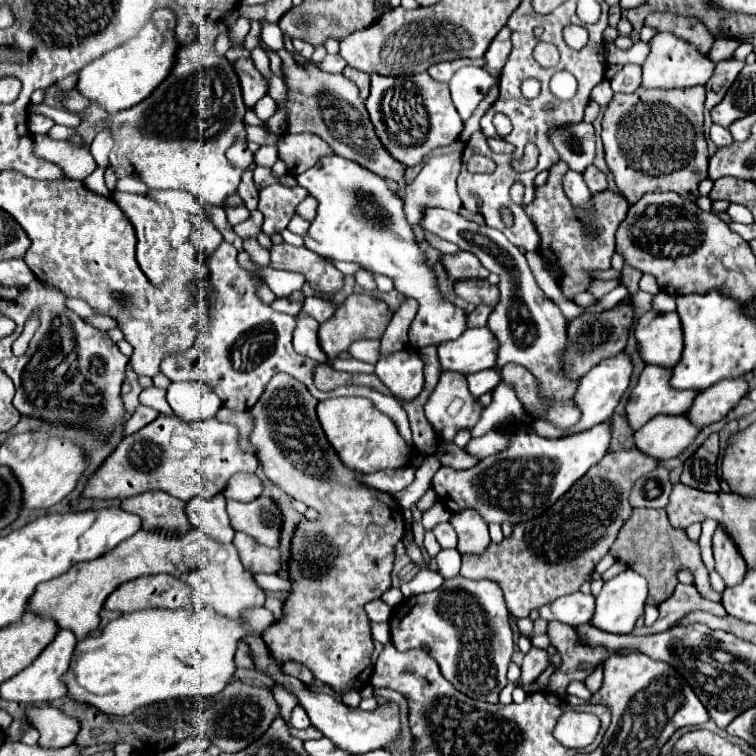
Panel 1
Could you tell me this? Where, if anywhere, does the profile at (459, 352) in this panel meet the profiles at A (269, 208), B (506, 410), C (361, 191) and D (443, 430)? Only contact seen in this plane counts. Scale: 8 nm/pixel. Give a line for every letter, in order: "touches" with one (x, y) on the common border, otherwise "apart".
A: apart
B: apart
C: touches (454, 339)
D: touches (454, 371)

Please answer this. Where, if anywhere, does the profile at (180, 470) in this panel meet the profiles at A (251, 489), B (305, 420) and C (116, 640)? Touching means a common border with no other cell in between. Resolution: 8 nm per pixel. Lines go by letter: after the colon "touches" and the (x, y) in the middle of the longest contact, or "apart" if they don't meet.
A: touches (233, 475)
B: touches (258, 459)
C: apart

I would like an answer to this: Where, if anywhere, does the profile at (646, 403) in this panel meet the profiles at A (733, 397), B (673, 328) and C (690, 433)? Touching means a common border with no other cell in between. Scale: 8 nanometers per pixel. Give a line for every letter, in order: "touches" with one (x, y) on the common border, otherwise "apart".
A: touches (692, 402)
B: touches (659, 365)
C: touches (660, 414)

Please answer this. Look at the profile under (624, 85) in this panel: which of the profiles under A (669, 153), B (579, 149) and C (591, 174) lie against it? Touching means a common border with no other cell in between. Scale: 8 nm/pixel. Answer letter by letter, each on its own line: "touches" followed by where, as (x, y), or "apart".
A: touches (628, 93)
B: apart
C: apart

